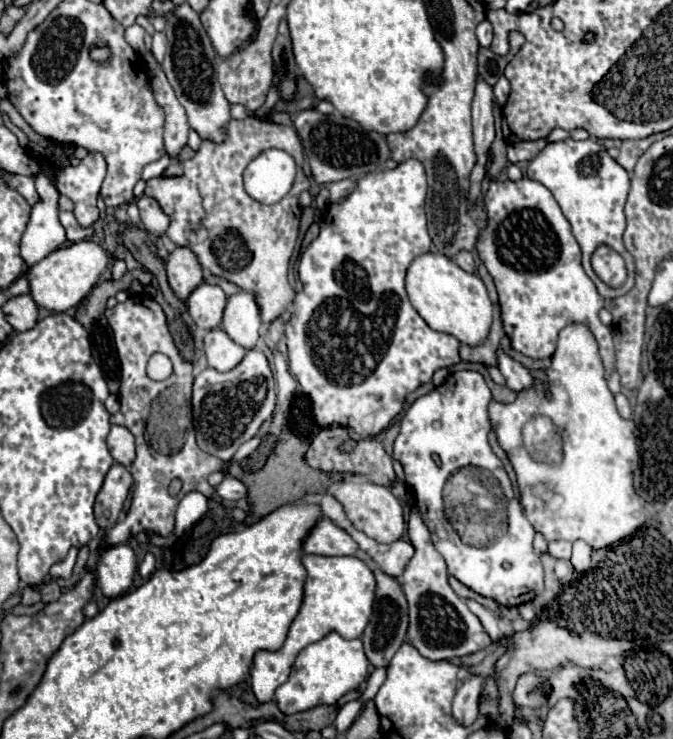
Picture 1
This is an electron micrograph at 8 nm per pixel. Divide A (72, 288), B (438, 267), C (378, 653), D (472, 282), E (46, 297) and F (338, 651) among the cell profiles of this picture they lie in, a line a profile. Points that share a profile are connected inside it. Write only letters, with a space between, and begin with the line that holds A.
A E
B D
C
F

